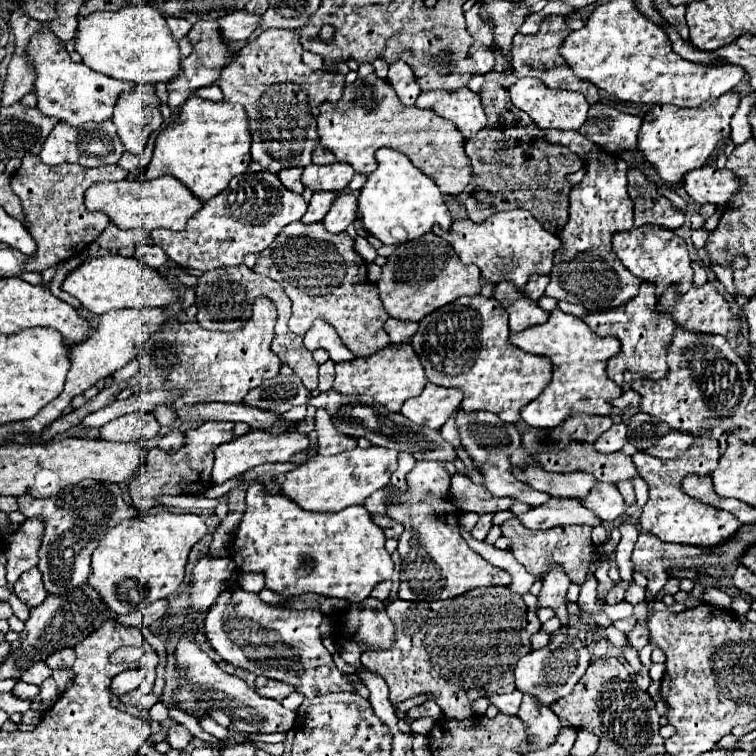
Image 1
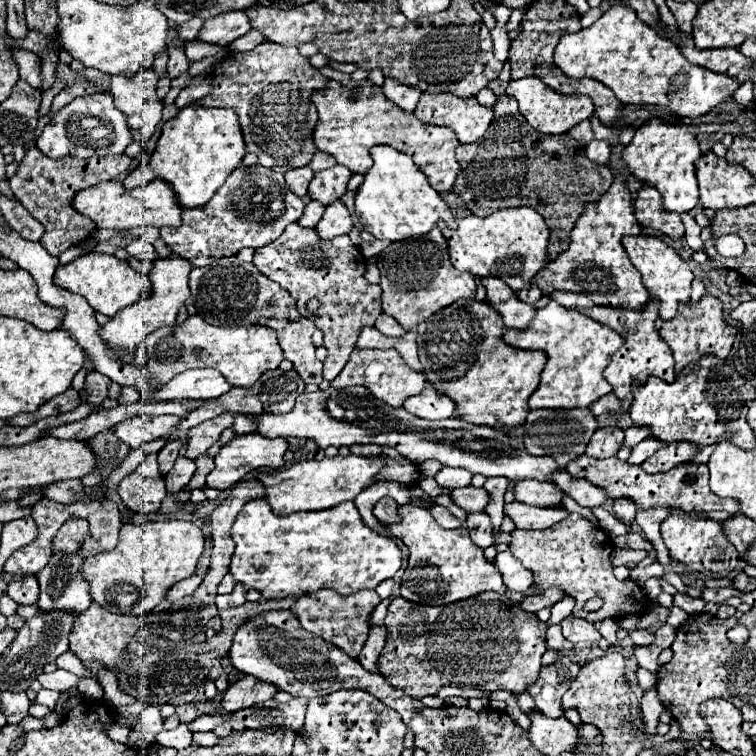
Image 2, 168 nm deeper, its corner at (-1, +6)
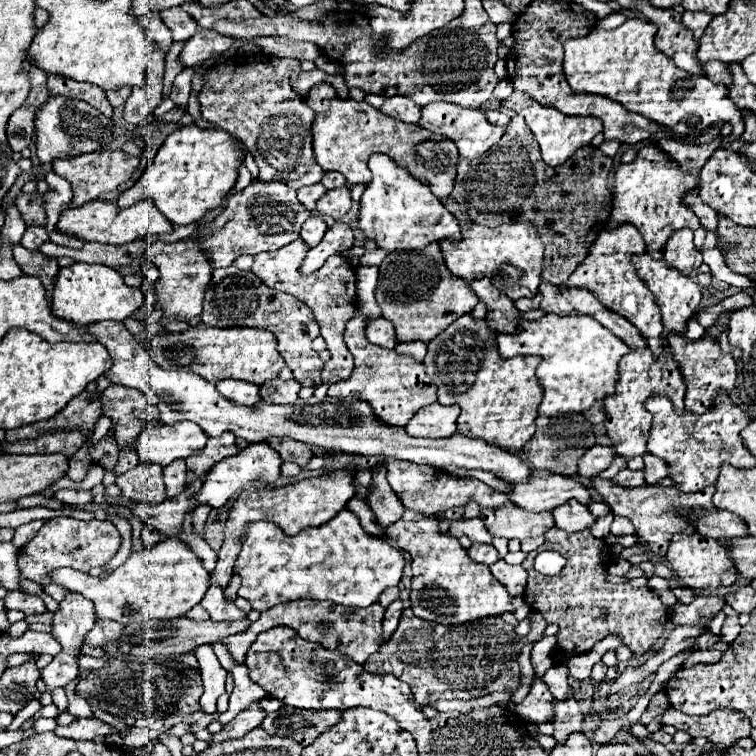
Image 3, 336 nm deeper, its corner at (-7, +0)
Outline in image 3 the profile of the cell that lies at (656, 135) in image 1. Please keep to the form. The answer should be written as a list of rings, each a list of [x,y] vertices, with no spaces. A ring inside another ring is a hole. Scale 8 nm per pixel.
[[[647,144],[637,152],[637,158],[631,164],[621,164],[615,172],[613,188],[613,210],[607,222],[607,228],[617,228],[621,224],[633,224],[643,240],[645,252],[651,258],[661,260],[665,242],[673,232],[681,228],[697,230],[701,226],[699,218],[683,204],[683,194],[695,186],[697,178],[683,172],[673,160],[669,160],[657,146]]]

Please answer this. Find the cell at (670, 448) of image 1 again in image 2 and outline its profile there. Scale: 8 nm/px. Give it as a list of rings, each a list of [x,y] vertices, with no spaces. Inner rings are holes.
[[[651,436],[651,438],[645,438],[643,442],[639,442],[639,444],[631,450],[629,462],[631,462],[631,464],[641,464],[641,462],[645,462],[653,452],[657,452],[657,450],[663,448],[663,446],[667,446],[667,444],[663,444],[661,440],[655,440],[653,436]]]

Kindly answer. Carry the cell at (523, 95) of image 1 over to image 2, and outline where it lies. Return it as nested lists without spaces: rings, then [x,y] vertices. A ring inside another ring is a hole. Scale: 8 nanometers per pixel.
[[[527,76],[523,80],[511,80],[507,86],[507,94],[515,96],[519,102],[519,112],[527,118],[527,122],[543,134],[563,134],[581,120],[593,114],[591,98],[587,96],[559,96],[559,92],[551,92],[547,84],[543,84],[537,76]]]

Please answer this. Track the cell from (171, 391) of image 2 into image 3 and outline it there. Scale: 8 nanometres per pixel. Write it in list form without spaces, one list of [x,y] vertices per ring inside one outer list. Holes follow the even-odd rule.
[[[221,380],[215,386],[223,396],[227,396],[233,402],[239,402],[245,406],[261,402],[261,392],[259,392],[261,386],[257,386],[257,384],[241,382],[241,380]]]

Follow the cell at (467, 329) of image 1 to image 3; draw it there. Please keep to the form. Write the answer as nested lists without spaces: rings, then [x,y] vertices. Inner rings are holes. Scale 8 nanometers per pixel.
[[[469,314],[455,320],[443,334],[439,334],[433,342],[427,344],[427,356],[423,360],[427,374],[431,376],[433,384],[437,386],[439,402],[445,406],[457,404],[461,408],[457,430],[465,436],[481,438],[487,444],[495,444],[505,450],[521,450],[523,444],[535,434],[535,418],[537,408],[543,400],[543,388],[535,376],[535,370],[539,366],[537,356],[523,356],[523,358],[499,358],[495,332],[487,326],[485,320],[475,320]]]

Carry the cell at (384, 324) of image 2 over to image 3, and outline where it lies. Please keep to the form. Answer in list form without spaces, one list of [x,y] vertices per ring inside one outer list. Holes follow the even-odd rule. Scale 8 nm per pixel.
[[[375,318],[367,326],[367,340],[381,348],[395,348],[395,328],[385,318]]]

